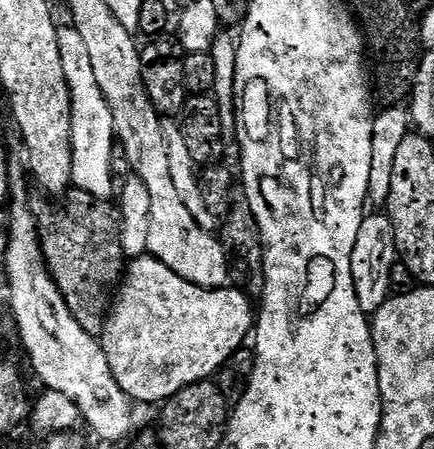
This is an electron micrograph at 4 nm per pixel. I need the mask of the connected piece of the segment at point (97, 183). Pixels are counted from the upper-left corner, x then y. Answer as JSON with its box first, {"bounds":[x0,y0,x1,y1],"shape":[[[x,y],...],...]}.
{"bounds":[58,26,116,200],"shape":[[[62,26],[58,30],[58,45],[60,46],[60,58],[64,62],[64,78],[68,82],[70,91],[70,121],[72,122],[72,184],[79,192],[87,192],[101,200],[110,200],[113,192],[116,192],[116,180],[110,171],[114,168],[114,152],[116,156],[116,137],[114,123],[112,122],[112,110],[108,110],[108,102],[96,82],[96,73],[92,71],[92,57],[88,55],[88,49],[84,38],[72,26]]]}

